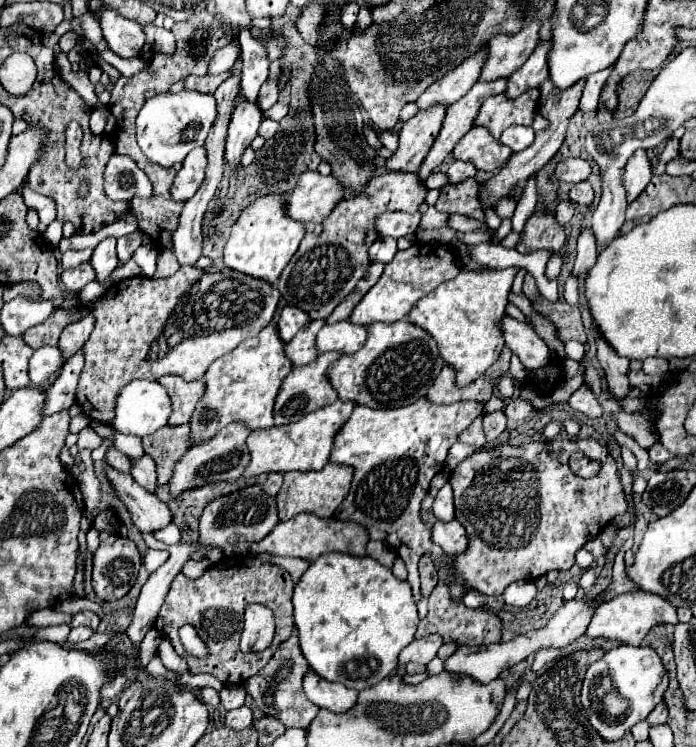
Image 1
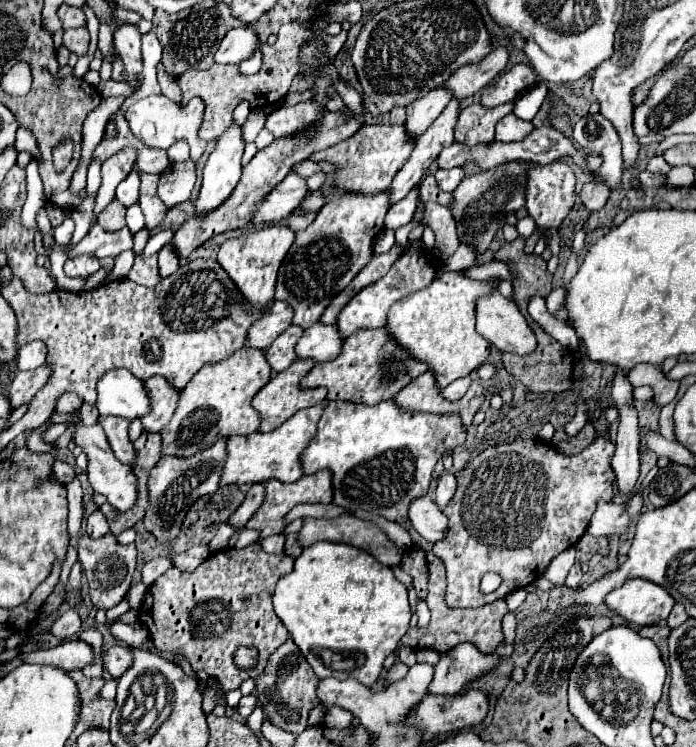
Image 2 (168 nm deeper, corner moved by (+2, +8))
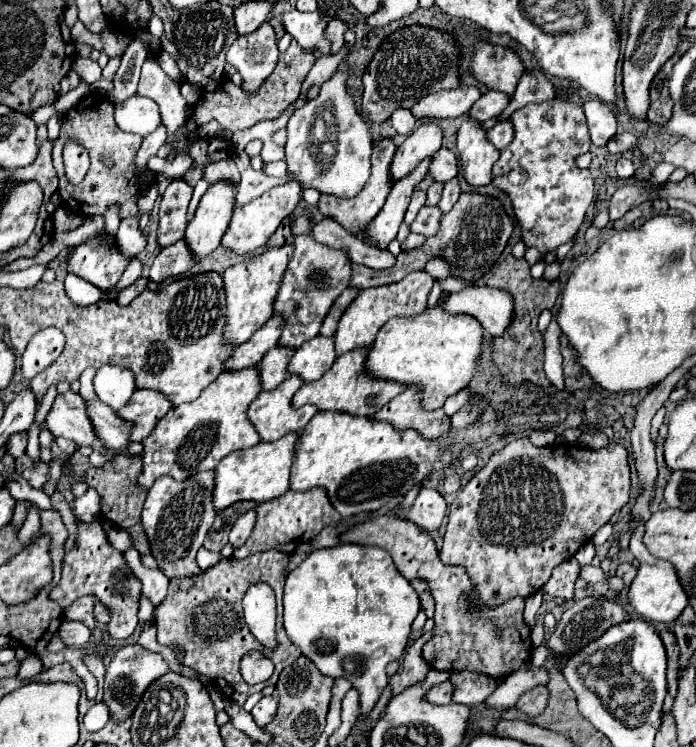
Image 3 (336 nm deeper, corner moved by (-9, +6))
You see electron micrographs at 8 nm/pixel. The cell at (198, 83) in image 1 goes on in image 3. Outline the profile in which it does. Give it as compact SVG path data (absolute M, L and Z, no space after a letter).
M292 39L290 47L284 51L284 55L280 55L276 69L260 85L260 89L256 89L254 93L248 93L248 91L244 93L244 89L236 89L236 85L228 77L222 77L220 81L210 81L206 87L200 89L200 97L198 97L196 105L192 107L192 117L198 127L216 119L222 125L222 129L232 131L232 133L240 131L240 129L248 129L254 123L264 121L264 119L276 119L290 103L294 103L298 99L300 85L314 63L316 63L316 55L302 49L298 45L298 41Z

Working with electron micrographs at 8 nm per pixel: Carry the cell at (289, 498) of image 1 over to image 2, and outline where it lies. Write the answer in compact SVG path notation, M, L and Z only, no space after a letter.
M317 471L313 475L303 475L295 483L281 483L277 479L271 479L265 483L265 499L263 505L257 509L257 513L247 521L247 529L257 529L259 537L265 539L269 535L279 535L285 529L285 515L299 503L331 503L333 491L331 491L331 473L329 471Z

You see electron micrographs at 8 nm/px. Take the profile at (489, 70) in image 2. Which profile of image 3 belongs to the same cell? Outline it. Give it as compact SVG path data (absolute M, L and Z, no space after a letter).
M456 87L438 93L430 93L422 97L410 111L416 119L446 119L446 117L460 117L466 115L468 109L480 99L480 89L470 87Z

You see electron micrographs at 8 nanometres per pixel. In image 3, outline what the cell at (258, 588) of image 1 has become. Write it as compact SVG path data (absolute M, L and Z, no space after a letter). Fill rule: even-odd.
M268 549L268 551L262 551L262 553L250 555L250 557L246 557L246 559L234 559L234 557L230 557L230 559L220 561L218 565L214 565L214 567L202 571L200 575L194 575L194 577L192 577L192 579L194 579L194 585L192 585L190 589L186 589L186 591L180 589L182 577L170 579L168 595L166 595L166 599L156 607L154 625L156 625L156 629L158 629L158 643L160 643L160 645L166 645L166 647L176 647L176 649L180 649L180 651L182 651L182 663L184 663L184 665L188 665L188 667L196 669L198 673L202 673L204 677L216 681L216 685L222 689L222 693L224 693L224 697L226 697L228 701L234 701L234 703L238 703L238 705L244 705L244 701L246 701L248 695L252 695L252 693L256 693L256 691L262 691L266 685L276 685L280 671L282 671L286 665L290 665L292 661L296 661L296 657L300 655L300 649L286 637L286 631L284 631L284 627L282 627L282 587L284 587L284 581L286 581L288 563L290 563L290 555L286 555L286 553L278 551L278 549ZM260 581L268 583L268 585L274 589L274 593L276 593L276 603L278 603L276 641L278 641L278 645L276 645L274 649L268 649L268 647L264 647L258 639L254 639L254 635L250 633L250 629L248 629L248 625L246 625L246 621L244 621L244 615L242 615L242 595L246 593L246 589L248 589L250 585L260 583ZM252 649L262 651L262 653L264 653L268 659L272 659L272 663L276 665L274 675L272 675L268 681L260 683L260 685L248 685L248 683L242 679L242 675L240 675L240 659L242 659L244 653L248 653L248 651L252 651Z

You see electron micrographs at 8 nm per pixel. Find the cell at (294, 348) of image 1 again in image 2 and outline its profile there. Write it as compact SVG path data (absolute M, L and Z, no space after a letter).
M291 325L289 329L285 329L275 341L271 347L265 349L265 359L271 367L273 373L281 373L285 371L295 359L295 343L299 341L299 337L303 335L303 329L297 327L297 325Z

